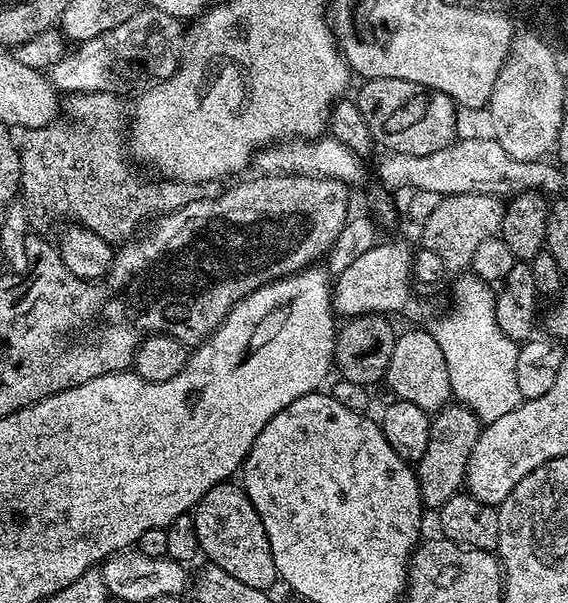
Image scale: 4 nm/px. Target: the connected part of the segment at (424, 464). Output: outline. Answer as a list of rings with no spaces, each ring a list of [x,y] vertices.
[[[448,404],[433,415],[428,448],[424,448],[424,456],[420,456],[416,463],[418,485],[422,487],[423,507],[440,508],[451,496],[463,489],[468,460],[472,456],[479,429],[477,416],[461,404]]]

